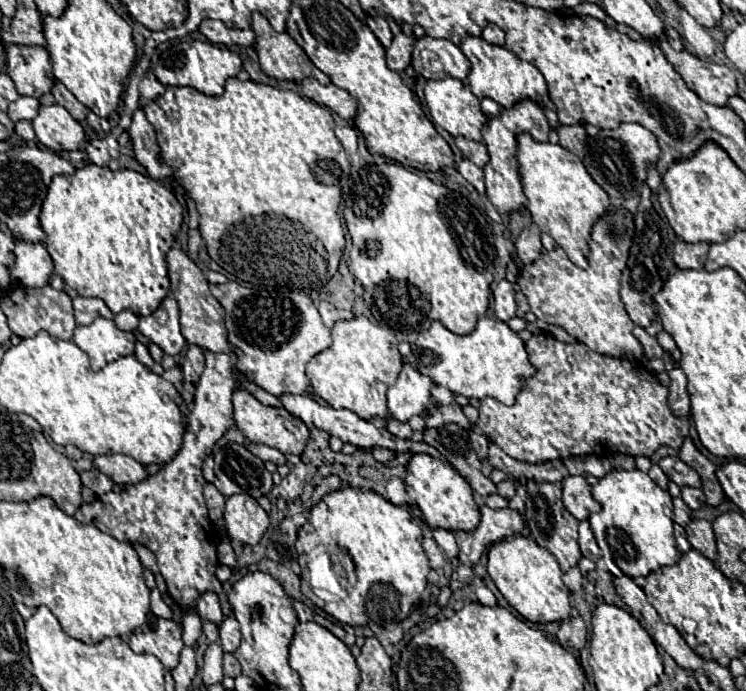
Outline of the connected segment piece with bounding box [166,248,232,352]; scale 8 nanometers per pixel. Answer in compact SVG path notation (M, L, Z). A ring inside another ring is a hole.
M172 248L166 254L166 262L168 262L168 276L170 276L170 292L180 306L180 330L182 330L182 336L186 338L186 342L198 344L204 350L232 352L232 346L228 344L226 328L222 322L224 310L208 290L208 280L204 278L202 270L186 256L186 252L182 248Z

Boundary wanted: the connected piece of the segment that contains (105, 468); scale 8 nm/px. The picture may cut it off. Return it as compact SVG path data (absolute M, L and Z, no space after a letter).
M124 454L98 456L94 460L94 466L102 474L112 478L116 484L138 484L138 482L142 482L142 480L146 480L150 476L144 464L140 464L134 458L124 456Z

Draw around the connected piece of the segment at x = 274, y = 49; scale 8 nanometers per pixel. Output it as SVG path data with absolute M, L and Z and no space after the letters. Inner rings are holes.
M252 14L252 30L256 32L256 52L260 68L276 80L302 80L316 78L320 84L330 84L330 78L320 72L306 52L286 32L276 32L270 22L260 14ZM304 70L304 74L302 74Z

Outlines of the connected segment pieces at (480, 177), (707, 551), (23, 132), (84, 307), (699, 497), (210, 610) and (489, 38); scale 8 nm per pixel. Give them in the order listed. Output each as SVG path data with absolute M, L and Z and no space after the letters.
M464 158L460 162L460 166L458 166L458 172L478 190L478 194L484 194L484 174L482 174L482 168L478 168L468 158Z
M690 520L686 526L686 538L694 550L702 552L710 560L716 558L716 538L708 520Z
M16 122L16 134L22 138L22 140L36 140L36 134L34 134L34 128L30 122Z
M76 296L72 300L74 304L74 318L76 318L76 324L80 326L88 326L92 324L96 318L110 318L110 308L100 300L100 298L82 298L82 296Z
M682 488L682 500L692 508L698 510L704 504L704 492L700 488Z
M206 592L202 594L200 602L198 602L198 614L202 620L208 620L208 622L214 622L214 624L220 624L224 614L220 610L220 602L218 602L218 596L214 592Z
M488 24L484 30L482 30L482 38L490 44L496 44L496 46L504 46L504 30L498 28L496 24Z

